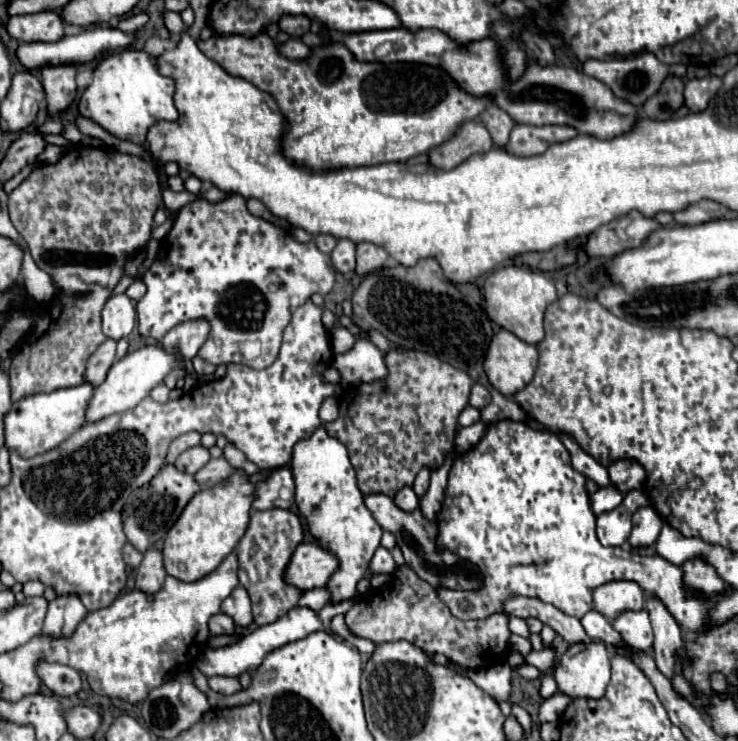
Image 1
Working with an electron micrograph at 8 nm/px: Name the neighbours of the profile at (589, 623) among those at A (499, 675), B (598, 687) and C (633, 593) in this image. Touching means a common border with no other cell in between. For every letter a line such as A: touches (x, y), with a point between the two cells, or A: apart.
A: apart
B: touches (603, 643)
C: touches (602, 615)

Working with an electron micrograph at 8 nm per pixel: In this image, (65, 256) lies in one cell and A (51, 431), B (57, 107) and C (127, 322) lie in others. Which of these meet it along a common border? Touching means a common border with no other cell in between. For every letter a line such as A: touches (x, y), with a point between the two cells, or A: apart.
A: touches (48, 392)
B: apart
C: touches (101, 318)

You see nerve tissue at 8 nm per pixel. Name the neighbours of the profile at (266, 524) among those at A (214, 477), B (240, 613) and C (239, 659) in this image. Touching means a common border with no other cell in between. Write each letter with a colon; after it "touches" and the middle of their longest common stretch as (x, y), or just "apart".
A: apart
B: touches (250, 602)
C: touches (276, 619)

